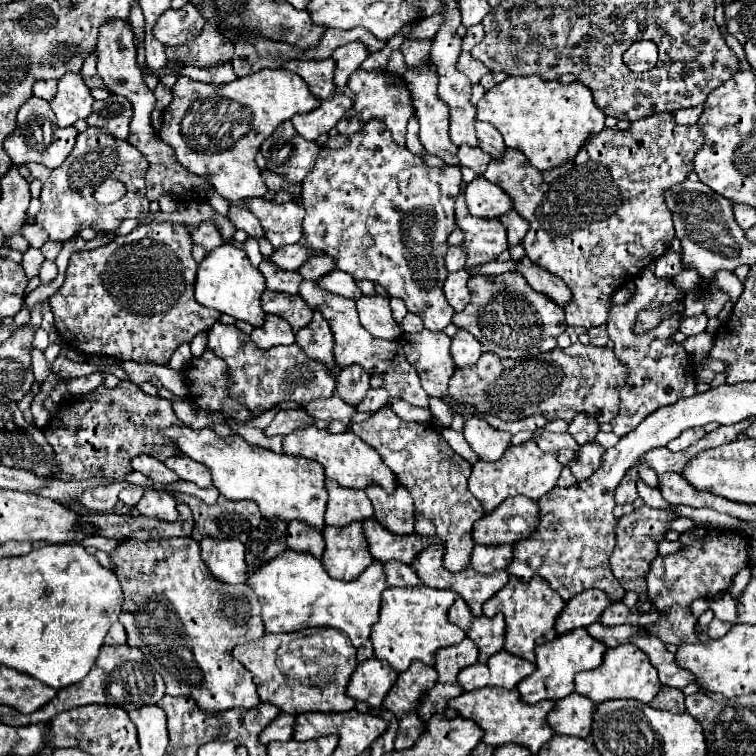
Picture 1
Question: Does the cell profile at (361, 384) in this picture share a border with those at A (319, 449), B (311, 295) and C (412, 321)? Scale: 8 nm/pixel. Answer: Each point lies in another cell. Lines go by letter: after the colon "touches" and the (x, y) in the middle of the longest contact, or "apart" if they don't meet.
A: apart
B: touches (357, 366)
C: apart

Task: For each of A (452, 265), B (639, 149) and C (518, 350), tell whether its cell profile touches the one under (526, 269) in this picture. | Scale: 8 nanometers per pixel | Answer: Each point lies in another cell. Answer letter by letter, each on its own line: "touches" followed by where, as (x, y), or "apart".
A: apart
B: touches (554, 275)
C: touches (538, 291)

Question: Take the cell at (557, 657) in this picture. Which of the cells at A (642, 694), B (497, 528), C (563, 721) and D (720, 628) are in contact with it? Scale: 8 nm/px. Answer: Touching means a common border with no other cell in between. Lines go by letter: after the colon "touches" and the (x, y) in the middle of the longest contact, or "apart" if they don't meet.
A: touches (595, 667)
B: apart
C: touches (565, 697)
D: apart

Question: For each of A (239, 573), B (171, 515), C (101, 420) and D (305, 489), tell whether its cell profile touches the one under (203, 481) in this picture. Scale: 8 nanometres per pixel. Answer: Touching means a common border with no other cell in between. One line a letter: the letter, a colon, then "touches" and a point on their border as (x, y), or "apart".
A: apart
B: apart
C: touches (172, 457)
D: touches (200, 463)

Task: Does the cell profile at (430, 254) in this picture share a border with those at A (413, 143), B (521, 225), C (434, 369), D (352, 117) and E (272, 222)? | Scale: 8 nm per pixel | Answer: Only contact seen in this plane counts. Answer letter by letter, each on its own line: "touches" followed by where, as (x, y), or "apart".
A: touches (413, 153)
B: apart
C: touches (432, 331)
D: touches (382, 123)
E: touches (302, 220)

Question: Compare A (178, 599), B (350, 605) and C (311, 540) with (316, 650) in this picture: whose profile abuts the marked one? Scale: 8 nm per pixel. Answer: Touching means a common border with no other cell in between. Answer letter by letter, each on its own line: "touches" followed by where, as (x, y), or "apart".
A: touches (245, 667)
B: touches (330, 627)
C: apart

